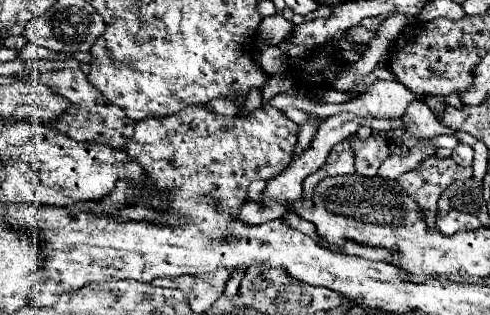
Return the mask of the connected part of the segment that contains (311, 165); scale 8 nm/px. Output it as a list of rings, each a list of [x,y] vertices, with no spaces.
[[[339,113],[339,115],[327,117],[327,119],[319,125],[319,129],[317,129],[315,137],[311,139],[309,147],[307,147],[305,151],[301,151],[299,155],[295,155],[293,161],[289,163],[289,167],[287,167],[281,175],[277,175],[275,179],[267,181],[267,189],[263,191],[263,201],[265,201],[267,205],[265,205],[265,207],[259,207],[259,205],[255,205],[253,201],[247,201],[247,203],[243,205],[243,209],[241,209],[241,213],[239,213],[239,219],[241,219],[243,223],[247,223],[247,225],[259,225],[259,223],[267,223],[267,221],[273,221],[273,219],[283,217],[285,211],[287,211],[287,207],[281,205],[281,203],[301,199],[301,197],[303,197],[303,181],[305,181],[305,177],[311,175],[311,173],[315,173],[317,169],[321,169],[321,167],[325,165],[325,161],[327,161],[327,153],[329,153],[339,141],[343,141],[343,139],[347,139],[351,133],[355,133],[355,131],[359,129],[359,125],[367,125],[367,127],[377,129],[377,131],[403,129],[403,121],[401,121],[401,119],[389,119],[389,121],[385,121],[385,119],[373,119],[373,117],[371,117],[371,119],[363,119],[363,117],[353,115],[353,113]]]

